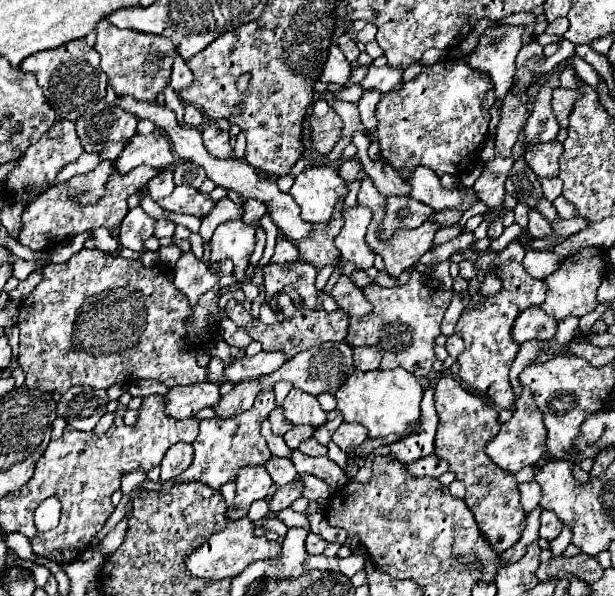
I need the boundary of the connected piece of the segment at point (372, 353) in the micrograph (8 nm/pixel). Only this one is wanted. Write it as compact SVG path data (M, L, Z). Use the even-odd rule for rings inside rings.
M354 347L354 365L360 371L374 371L380 367L382 353L376 347Z

